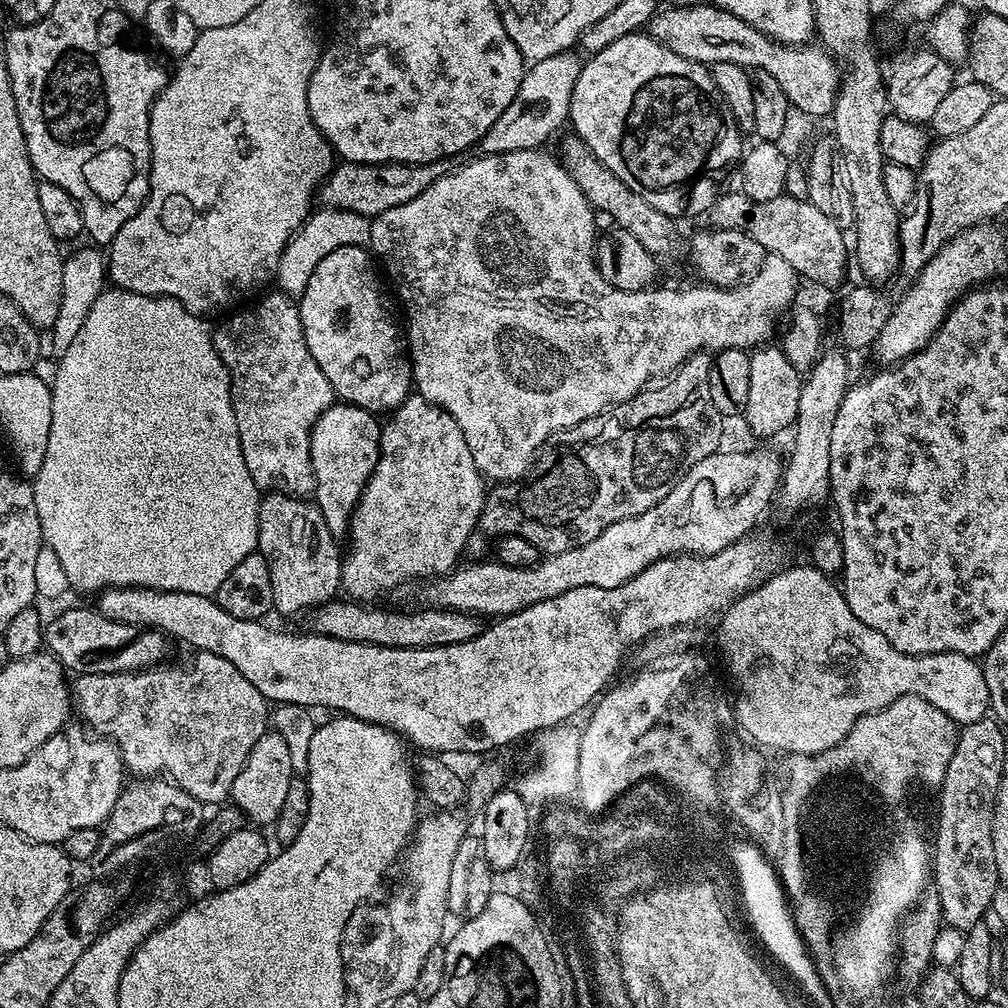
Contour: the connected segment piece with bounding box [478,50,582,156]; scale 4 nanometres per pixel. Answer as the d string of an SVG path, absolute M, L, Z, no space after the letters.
M569 50L559 52L550 58L542 58L535 61L525 71L522 82L518 86L518 94L514 94L514 102L510 102L510 106L506 106L506 110L502 114L502 118L498 118L498 122L494 122L494 126L480 139L478 148L483 155L493 156L494 154L506 154L507 152L517 152L518 150L526 150L534 148L543 149L548 139L559 130L565 127L566 121L569 119L568 107L572 101L572 85L576 83L578 74L582 67L582 60L575 56L575 51Z

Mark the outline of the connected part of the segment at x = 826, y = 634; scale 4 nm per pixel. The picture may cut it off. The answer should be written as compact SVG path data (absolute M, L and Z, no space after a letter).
M788 566L776 572L760 588L754 589L741 597L740 600L735 601L722 613L718 620L720 622L720 652L724 655L724 660L728 663L733 678L736 679L737 690L740 691L736 696L736 708L734 704L734 720L736 716L737 722L744 727L745 734L752 739L749 741L755 742L764 750L773 748L776 752L784 752L783 754L816 756L819 752L830 750L835 744L842 742L842 738L846 738L846 734L850 734L854 722L858 722L865 714L882 710L887 704L903 696L917 696L926 702L930 702L930 706L938 706L938 710L942 710L942 714L946 714L958 726L973 724L989 715L990 709L988 707L988 691L986 690L984 669L973 657L954 654L953 652L922 654L921 656L911 656L905 652L899 652L889 640L882 638L882 634L878 634L878 630L866 626L861 620L854 618L854 610L850 610L843 591L837 585L835 588L831 584L833 581L828 574L820 572L813 566L806 566L806 568L792 567Z

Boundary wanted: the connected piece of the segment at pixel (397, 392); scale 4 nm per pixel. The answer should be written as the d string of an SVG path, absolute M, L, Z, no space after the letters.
M348 245L331 251L314 266L314 274L311 275L305 292L298 298L298 307L306 346L314 362L318 362L322 374L326 374L333 393L343 403L353 404L367 412L391 414L413 391L412 361L406 347L405 329L401 321L400 324L396 321L396 312L388 301L389 289L378 268L376 273L375 267L377 265L367 247Z

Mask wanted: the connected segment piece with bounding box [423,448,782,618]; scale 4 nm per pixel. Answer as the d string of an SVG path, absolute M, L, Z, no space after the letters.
M756 448L753 452L727 452L721 450L710 458L702 458L702 462L690 469L679 482L650 510L638 514L634 518L622 518L622 522L614 522L594 538L594 542L586 542L581 548L571 548L561 556L545 555L531 568L511 568L499 562L492 564L472 564L469 568L459 567L451 575L445 574L431 582L425 583L424 596L429 609L452 609L455 612L503 618L520 612L526 606L534 606L548 598L558 598L558 594L566 594L566 590L574 590L582 586L598 586L613 588L622 586L630 578L642 574L654 562L666 556L712 556L715 552L726 550L726 546L738 542L749 535L761 522L761 517L774 504L782 479L782 456L772 448Z

